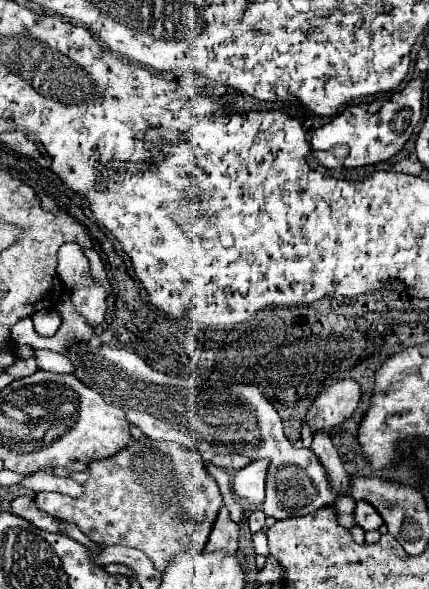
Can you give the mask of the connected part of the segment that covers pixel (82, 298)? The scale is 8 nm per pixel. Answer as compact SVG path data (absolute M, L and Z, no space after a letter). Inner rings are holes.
M94 278L94 284L90 288L76 286L72 290L72 302L74 302L76 310L92 326L98 326L104 320L104 312L106 312L106 286L104 286L104 282Z

